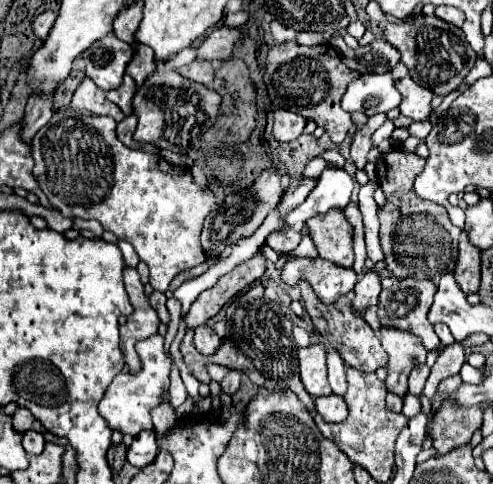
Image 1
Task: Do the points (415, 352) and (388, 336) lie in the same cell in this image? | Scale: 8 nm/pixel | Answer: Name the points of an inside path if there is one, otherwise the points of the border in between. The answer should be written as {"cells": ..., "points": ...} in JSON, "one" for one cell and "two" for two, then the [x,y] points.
{"cells":"one","points":[[401,344]]}

